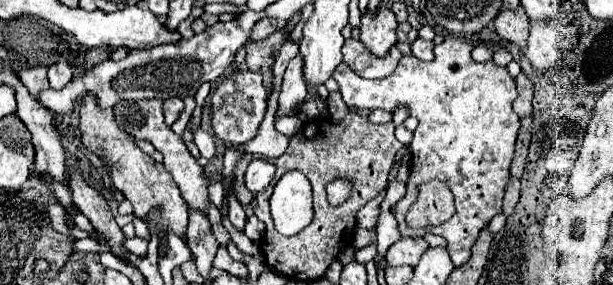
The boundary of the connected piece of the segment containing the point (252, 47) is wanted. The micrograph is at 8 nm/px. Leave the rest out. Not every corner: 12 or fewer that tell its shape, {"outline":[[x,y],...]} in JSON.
{"outline":[[280,30],[270,38],[246,40],[246,64],[260,70],[268,92],[272,90],[272,66],[268,58],[272,42],[280,42]]}

